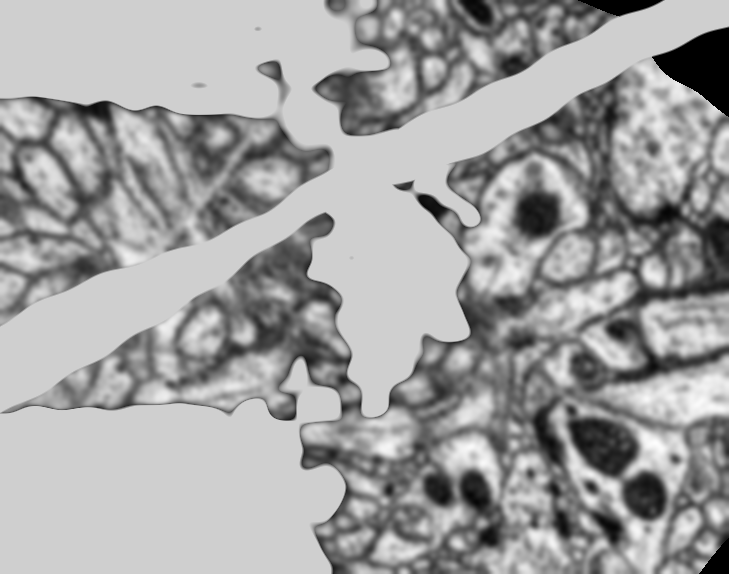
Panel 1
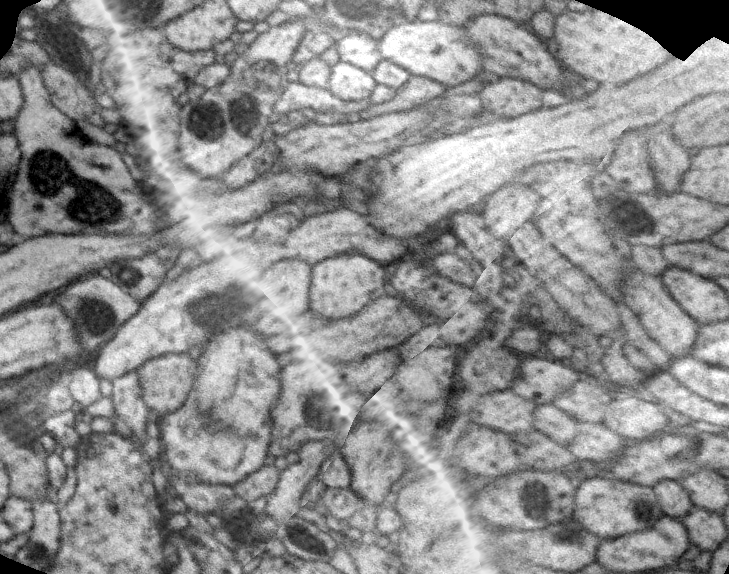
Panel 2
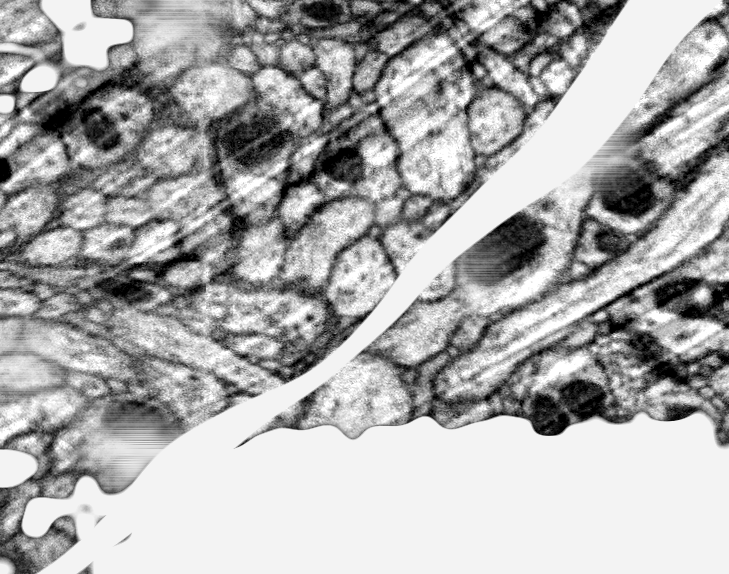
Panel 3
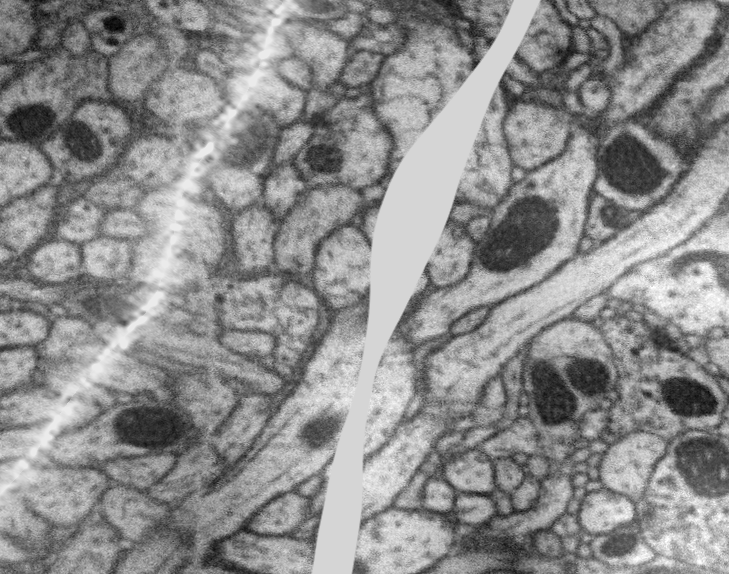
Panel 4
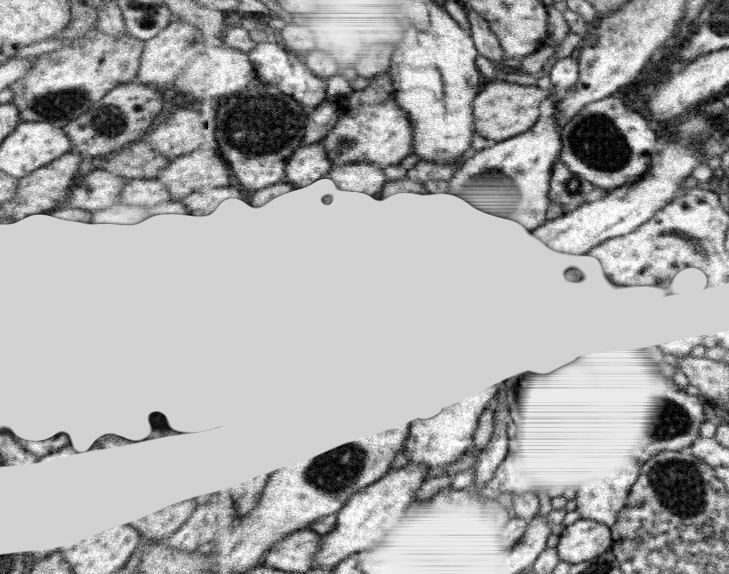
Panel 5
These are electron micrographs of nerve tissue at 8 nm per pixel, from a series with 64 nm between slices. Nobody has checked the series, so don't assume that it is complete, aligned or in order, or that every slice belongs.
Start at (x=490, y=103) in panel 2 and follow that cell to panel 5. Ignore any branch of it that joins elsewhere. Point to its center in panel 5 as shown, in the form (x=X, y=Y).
(x=299, y=553)

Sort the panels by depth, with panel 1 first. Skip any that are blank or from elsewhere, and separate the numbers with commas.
1, 2, 3, 4, 5

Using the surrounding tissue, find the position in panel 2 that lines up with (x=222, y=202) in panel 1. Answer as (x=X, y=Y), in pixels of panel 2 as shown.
(x=508, y=283)

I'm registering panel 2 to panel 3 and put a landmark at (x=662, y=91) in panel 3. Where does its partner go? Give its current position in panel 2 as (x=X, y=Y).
(x=16, y=393)

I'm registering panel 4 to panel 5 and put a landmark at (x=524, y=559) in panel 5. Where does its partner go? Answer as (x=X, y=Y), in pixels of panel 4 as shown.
(x=542, y=522)

